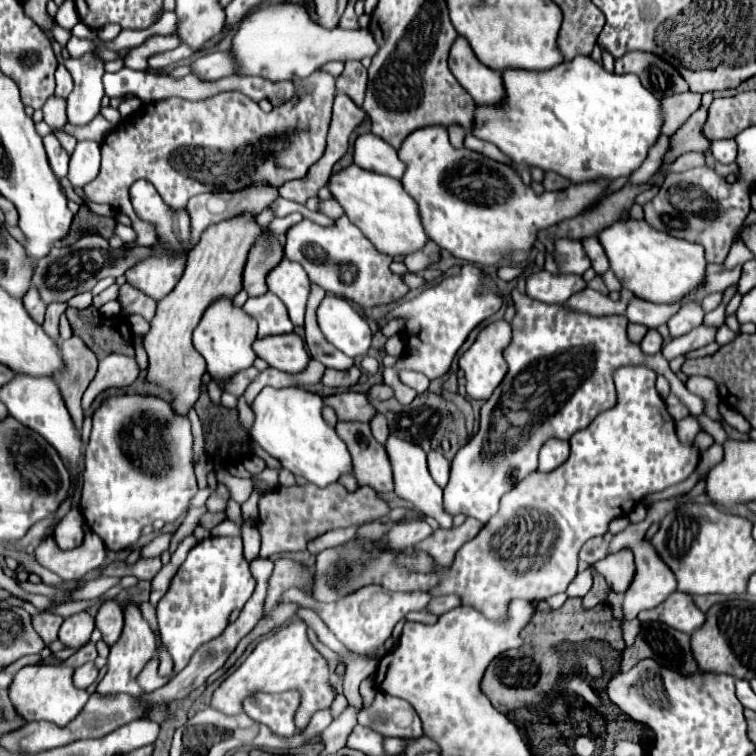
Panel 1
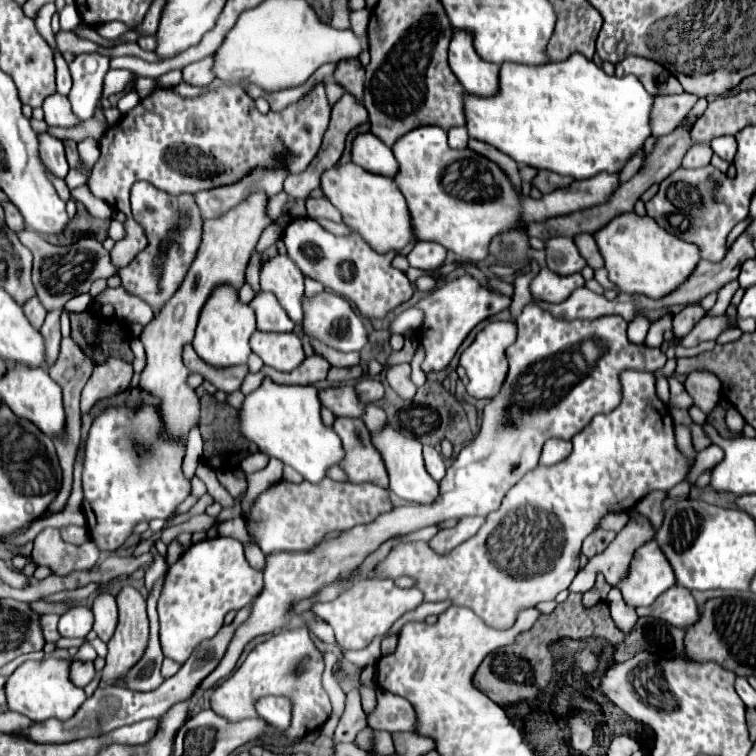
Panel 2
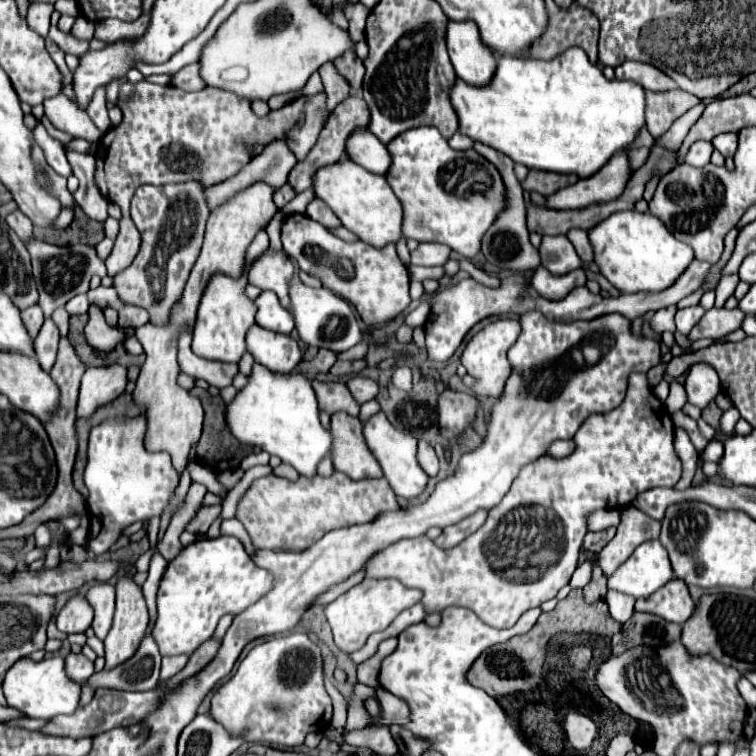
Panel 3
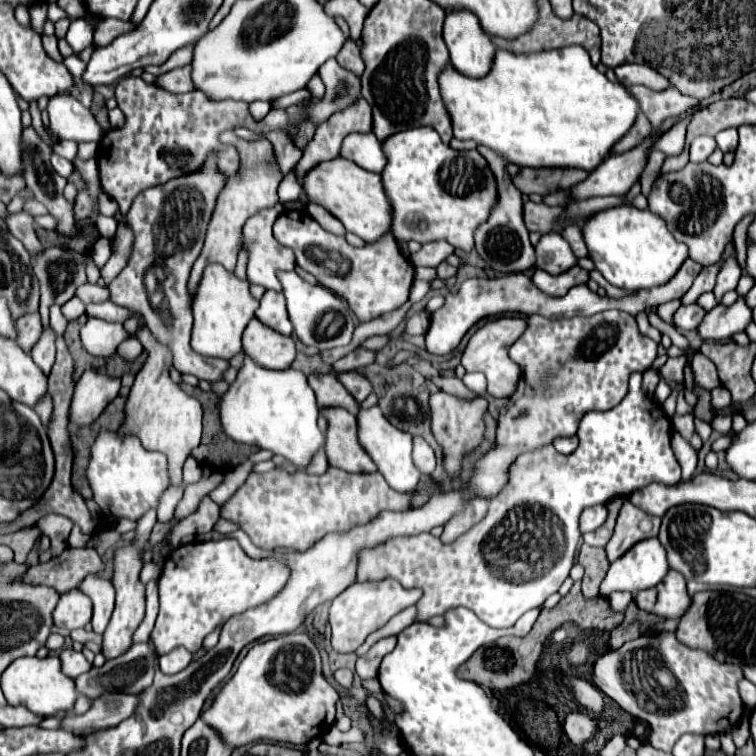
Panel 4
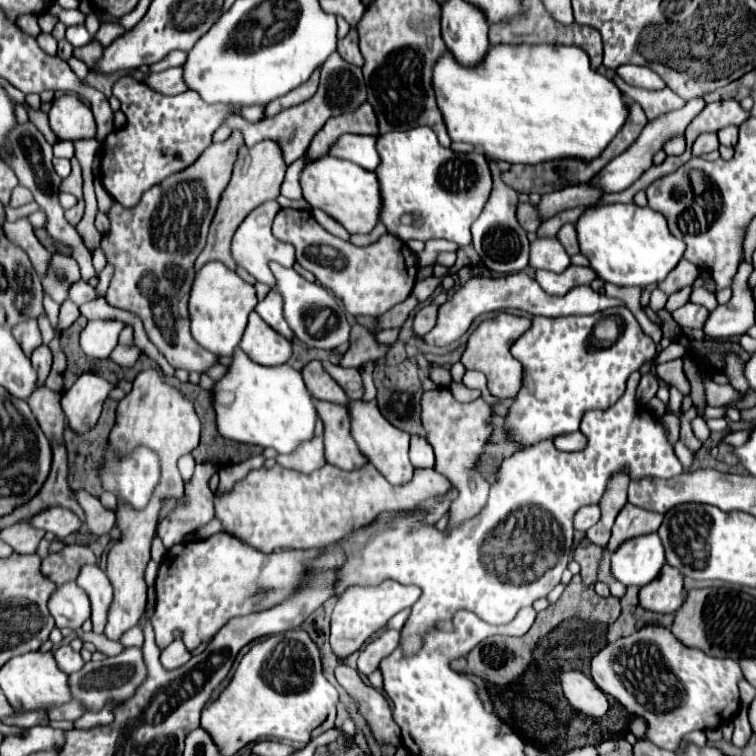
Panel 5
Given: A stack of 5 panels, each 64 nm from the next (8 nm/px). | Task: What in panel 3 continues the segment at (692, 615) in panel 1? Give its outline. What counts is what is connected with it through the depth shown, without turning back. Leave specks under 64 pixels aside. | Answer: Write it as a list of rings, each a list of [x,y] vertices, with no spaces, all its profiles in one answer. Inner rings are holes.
[[[672,578],[648,598],[638,598],[634,606],[638,612],[650,612],[676,624],[684,624],[694,608],[696,604],[688,594],[688,586],[680,578]]]

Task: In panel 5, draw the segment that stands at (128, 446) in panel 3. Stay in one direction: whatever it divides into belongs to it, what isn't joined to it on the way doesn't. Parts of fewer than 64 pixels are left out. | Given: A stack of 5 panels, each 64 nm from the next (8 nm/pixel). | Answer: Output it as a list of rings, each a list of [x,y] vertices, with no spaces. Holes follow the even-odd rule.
[[[136,448],[126,458],[116,458],[112,450],[106,454],[106,464],[100,470],[102,486],[118,494],[134,508],[144,508],[158,484],[160,462],[158,456],[146,448]]]

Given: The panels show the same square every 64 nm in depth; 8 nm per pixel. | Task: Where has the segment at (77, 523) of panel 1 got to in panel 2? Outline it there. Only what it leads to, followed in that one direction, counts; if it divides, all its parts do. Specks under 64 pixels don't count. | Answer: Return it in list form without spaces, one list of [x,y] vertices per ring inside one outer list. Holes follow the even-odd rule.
[[[68,526],[62,528],[62,540],[70,542],[70,544],[84,544],[88,540],[88,528],[80,528],[80,526]]]

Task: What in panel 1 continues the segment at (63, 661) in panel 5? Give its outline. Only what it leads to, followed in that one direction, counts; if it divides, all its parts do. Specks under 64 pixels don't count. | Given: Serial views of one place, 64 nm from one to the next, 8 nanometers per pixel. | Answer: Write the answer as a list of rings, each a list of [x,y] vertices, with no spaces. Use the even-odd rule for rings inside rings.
[[[90,662],[90,664],[78,666],[74,670],[74,678],[72,680],[74,680],[74,686],[76,688],[88,688],[96,680],[96,676],[98,676],[98,670],[96,670],[94,662]]]

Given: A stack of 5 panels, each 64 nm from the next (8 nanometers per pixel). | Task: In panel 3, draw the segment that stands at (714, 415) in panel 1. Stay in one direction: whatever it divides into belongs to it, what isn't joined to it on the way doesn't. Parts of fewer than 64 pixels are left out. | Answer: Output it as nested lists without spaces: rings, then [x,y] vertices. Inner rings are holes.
[[[696,362],[688,370],[688,376],[684,380],[684,388],[686,388],[688,402],[698,408],[704,408],[720,392],[720,378],[710,364]]]

